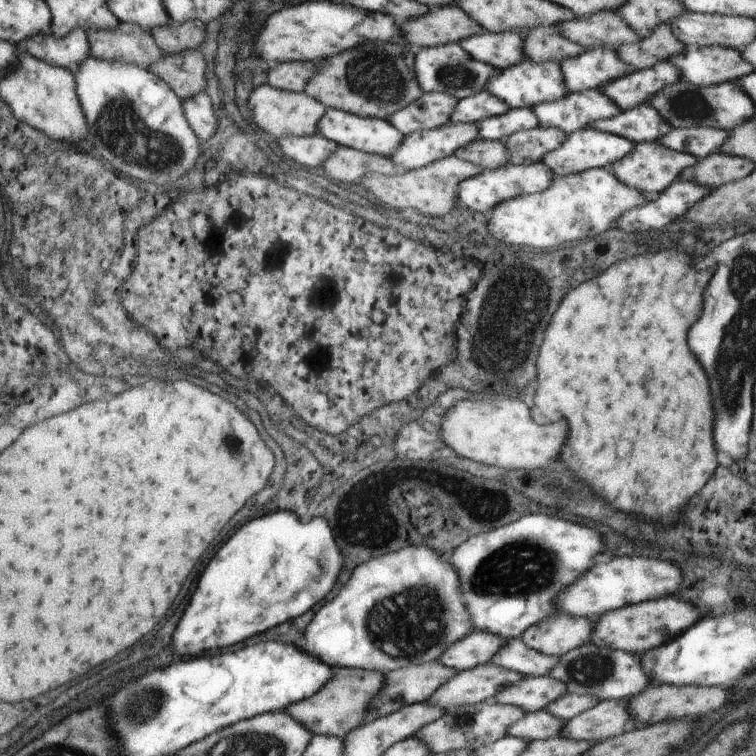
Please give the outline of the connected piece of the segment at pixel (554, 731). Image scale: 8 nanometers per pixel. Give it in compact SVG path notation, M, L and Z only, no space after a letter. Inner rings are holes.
M534 711L526 713L522 720L518 720L511 730L509 736L516 736L530 741L543 741L549 738L557 737L566 721L560 720L554 714L548 714L548 711Z

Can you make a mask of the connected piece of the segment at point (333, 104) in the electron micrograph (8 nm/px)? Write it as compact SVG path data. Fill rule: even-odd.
M366 40L366 42L358 44L356 48L350 48L346 52L328 56L328 60L319 63L316 74L312 76L311 83L306 87L305 93L308 96L315 97L326 108L341 110L356 116L388 121L390 114L410 106L414 100L420 100L420 96L424 96L424 90L420 88L419 81L416 80L415 58L416 49L408 44Z

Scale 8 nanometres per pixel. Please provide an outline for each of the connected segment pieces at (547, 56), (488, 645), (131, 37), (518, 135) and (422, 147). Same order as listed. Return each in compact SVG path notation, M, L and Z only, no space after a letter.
M545 26L522 31L524 36L524 56L537 62L555 62L562 64L568 58L574 58L586 48L568 40L558 28Z
M475 630L471 635L452 644L437 661L454 670L468 670L479 664L492 663L494 656L508 644L508 641L508 638Z
M122 21L117 32L89 30L93 56L102 60L117 60L149 69L164 58L152 34L138 24Z
M536 127L515 132L504 139L513 165L542 163L544 156L566 144L568 134L559 128Z
M448 122L436 130L407 134L391 158L398 166L399 173L404 174L410 170L424 168L442 158L448 158L478 139L480 136L477 125Z

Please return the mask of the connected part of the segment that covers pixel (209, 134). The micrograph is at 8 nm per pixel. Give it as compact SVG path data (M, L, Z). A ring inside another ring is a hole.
M196 94L190 100L182 101L182 108L192 130L196 136L206 142L216 134L217 117L212 108L210 97L204 94Z

